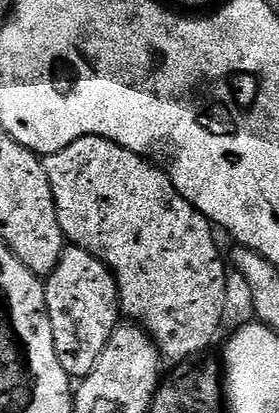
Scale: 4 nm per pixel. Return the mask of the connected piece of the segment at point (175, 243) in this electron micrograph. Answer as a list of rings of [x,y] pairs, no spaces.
[[[86,136],[74,140],[74,144],[47,155],[43,163],[65,239],[98,256],[112,269],[123,317],[139,324],[151,336],[165,363],[184,364],[199,359],[203,350],[211,348],[228,306],[229,267],[226,262],[224,267],[220,259],[212,223],[182,197],[153,162],[105,138]]]

